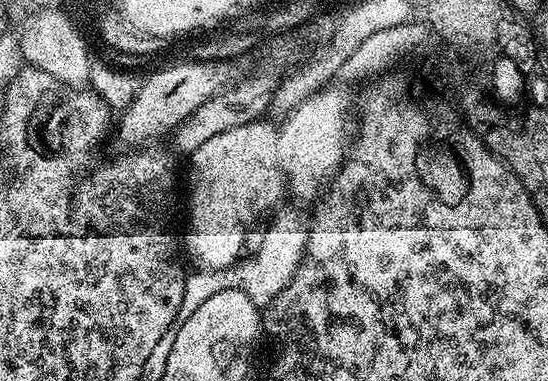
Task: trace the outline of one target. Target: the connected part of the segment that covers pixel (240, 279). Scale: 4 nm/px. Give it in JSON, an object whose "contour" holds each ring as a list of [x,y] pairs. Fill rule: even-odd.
{"contour":[[[284,208],[284,213],[276,212],[270,218],[271,226],[263,233],[259,241],[259,250],[255,253],[255,261],[240,259],[230,269],[216,269],[214,271],[195,271],[190,274],[185,283],[185,299],[181,299],[180,318],[193,315],[209,295],[217,295],[222,289],[240,289],[253,299],[253,303],[260,307],[270,305],[271,300],[293,279],[293,275],[307,256],[308,226],[299,222],[299,217],[293,210]],[[279,213],[279,214],[278,214]],[[276,216],[276,217],[275,217]],[[275,217],[275,218],[274,218]]]}

